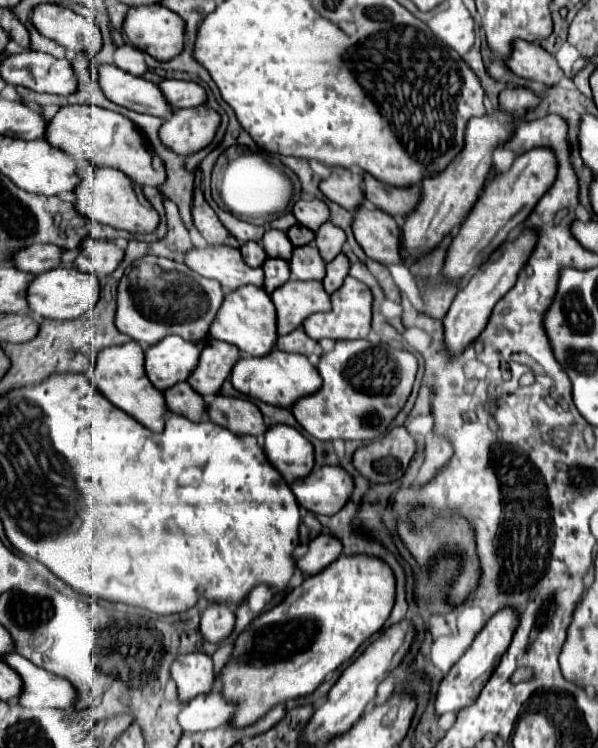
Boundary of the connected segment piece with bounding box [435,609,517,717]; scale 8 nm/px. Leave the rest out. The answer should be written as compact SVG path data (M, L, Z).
M503 609L499 613L495 613L487 625L477 633L477 637L473 639L471 647L465 651L465 655L451 667L451 671L441 679L439 689L437 689L437 697L435 697L435 715L441 717L443 713L459 713L461 709L473 705L475 697L481 693L481 689L485 687L485 683L489 681L489 677L493 675L495 667L499 665L501 655L505 653L505 649L511 643L513 631L517 627L517 613L513 609Z

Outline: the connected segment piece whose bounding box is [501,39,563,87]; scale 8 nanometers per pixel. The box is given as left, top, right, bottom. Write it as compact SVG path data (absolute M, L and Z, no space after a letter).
M513 41L511 53L501 57L503 63L519 77L529 81L539 81L547 87L553 87L563 77L561 67L557 65L555 57L547 53L539 43L527 43L527 41Z

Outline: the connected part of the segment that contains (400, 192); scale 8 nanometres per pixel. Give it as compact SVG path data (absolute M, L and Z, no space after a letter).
M363 173L363 195L373 205L383 209L391 217L399 219L399 217L405 217L405 213L411 213L411 209L415 209L421 197L421 189L419 185L393 187L383 181L377 181L369 173Z

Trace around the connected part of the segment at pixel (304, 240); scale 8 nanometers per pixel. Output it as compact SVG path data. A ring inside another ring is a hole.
M293 225L289 231L287 231L287 237L289 241L295 245L295 247L301 247L301 245L307 245L313 241L315 233L311 229L305 229L303 225Z

